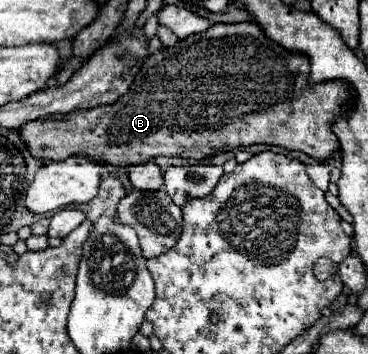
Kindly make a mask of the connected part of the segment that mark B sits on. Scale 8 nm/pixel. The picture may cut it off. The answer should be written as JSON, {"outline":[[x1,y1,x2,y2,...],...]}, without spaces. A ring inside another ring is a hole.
{"outline":[[213,24,201,34,193,34,179,40,175,46,149,54,127,94,123,94,115,104,85,112,69,112,65,116,47,116,21,124,17,132,29,154,37,160,65,160,73,154,81,154,111,166,135,166,157,156,201,160,235,148,267,144,299,150,319,162,325,162,339,148,339,140,333,134,331,124,341,116,343,104,351,98,349,94,347,84,341,80,309,86,307,56,283,50,279,44,269,40,257,24]]}

